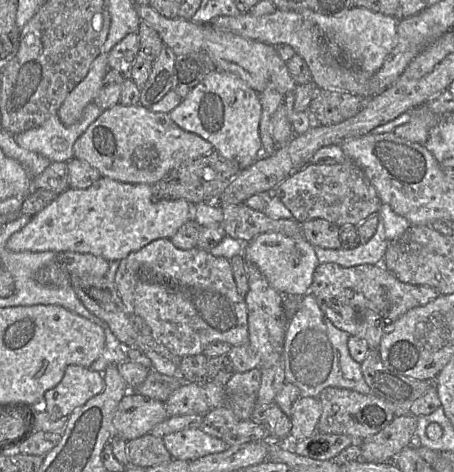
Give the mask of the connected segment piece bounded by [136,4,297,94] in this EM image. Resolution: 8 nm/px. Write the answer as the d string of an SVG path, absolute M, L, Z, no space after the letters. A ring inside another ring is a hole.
M150 4L136 5L136 10L140 19L158 32L164 44L169 46L176 56L191 52L205 52L218 70L240 76L258 93L265 89L275 89L287 94L297 84L289 72L287 61L281 58L275 45L217 30L209 24L195 23L181 17L167 18Z

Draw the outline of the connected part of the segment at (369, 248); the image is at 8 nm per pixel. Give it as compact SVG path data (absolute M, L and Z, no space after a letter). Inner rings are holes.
M379 217L375 234L365 244L359 244L355 248L326 249L313 246L320 264L336 263L344 268L354 267L363 264L382 265L385 251L388 246L388 239L385 235L384 223Z

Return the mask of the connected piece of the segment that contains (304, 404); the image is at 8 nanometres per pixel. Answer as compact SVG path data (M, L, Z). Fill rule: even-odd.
M300 397L291 409L292 442L301 441L310 437L317 431L317 424L322 413L322 406L318 398Z

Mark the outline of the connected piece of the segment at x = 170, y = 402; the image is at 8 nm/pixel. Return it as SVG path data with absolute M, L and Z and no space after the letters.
M186 383L170 394L164 406L168 417L181 415L206 415L210 409L202 384Z

